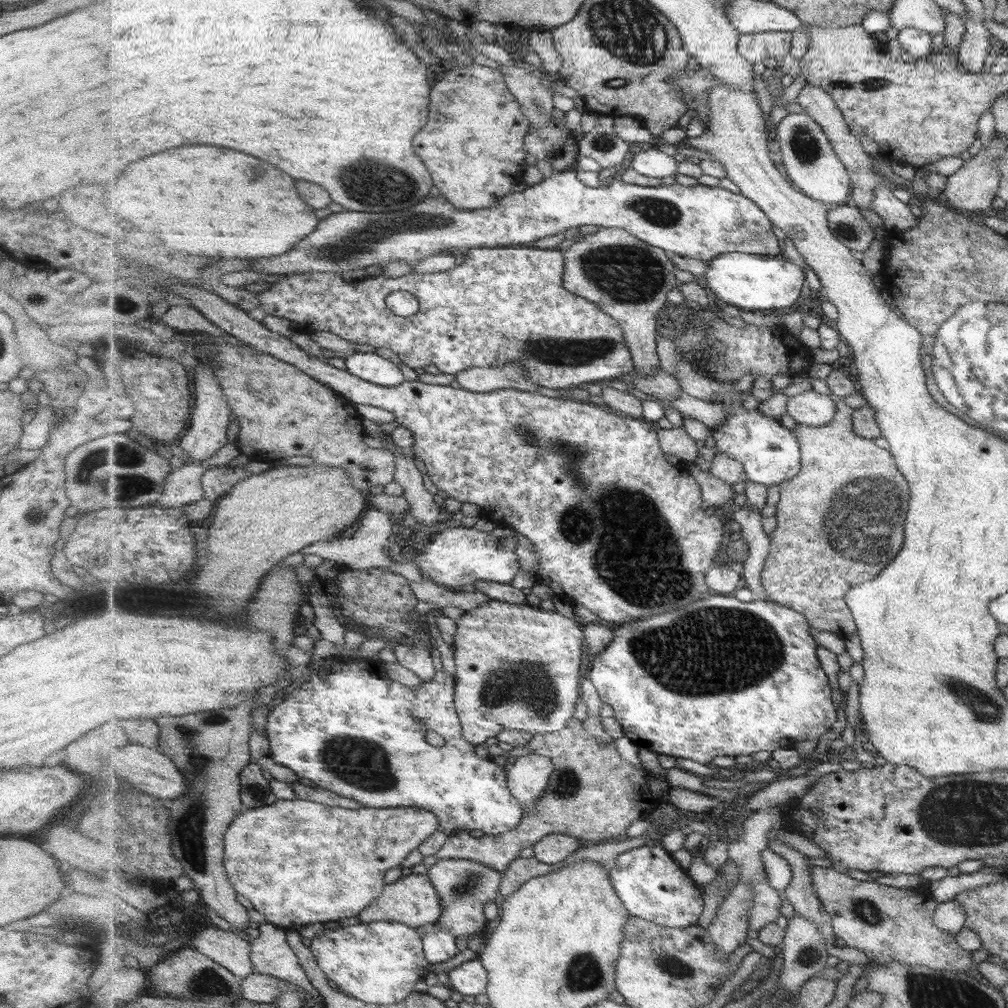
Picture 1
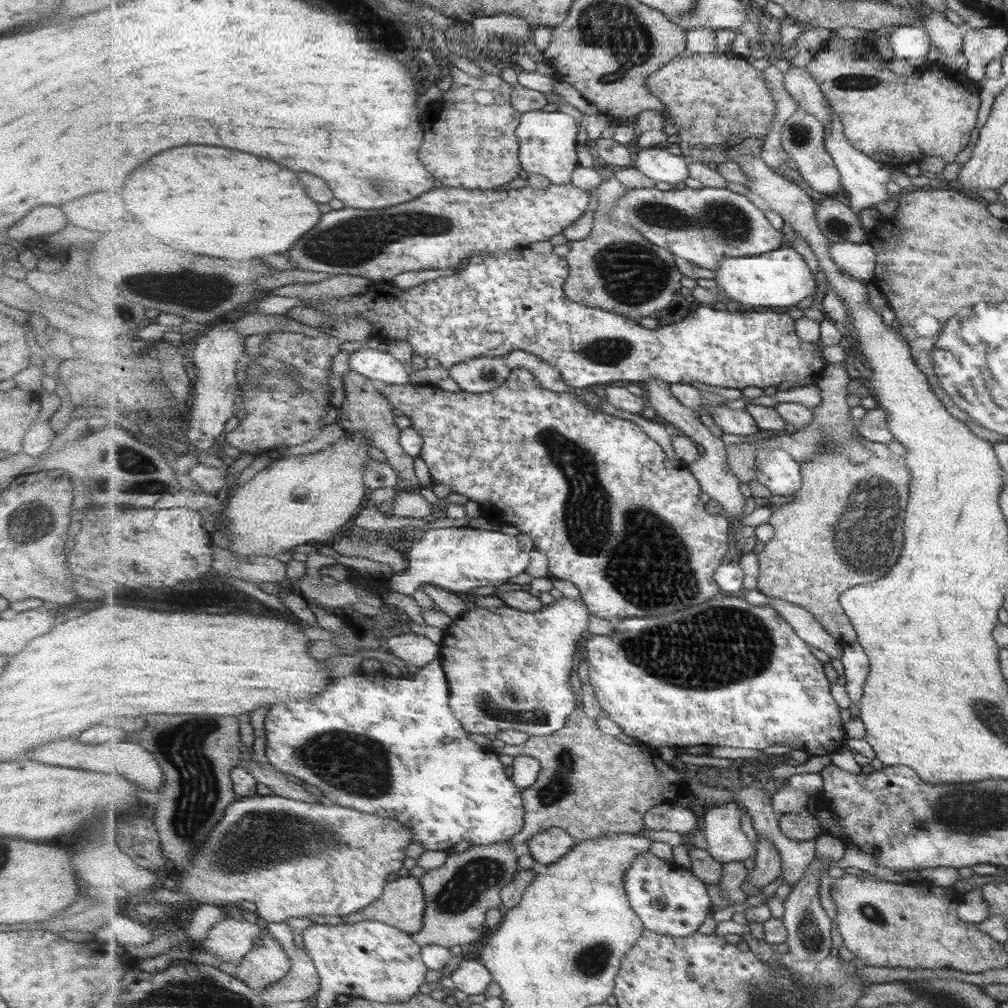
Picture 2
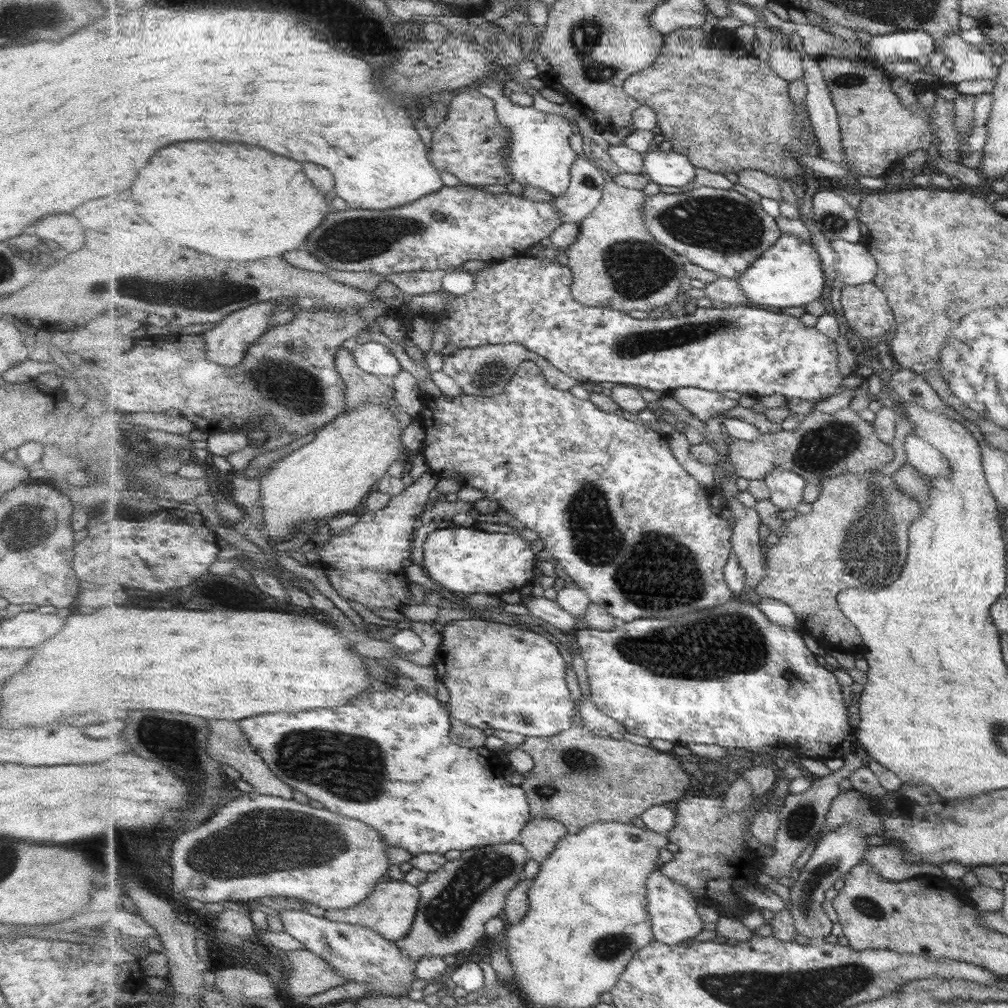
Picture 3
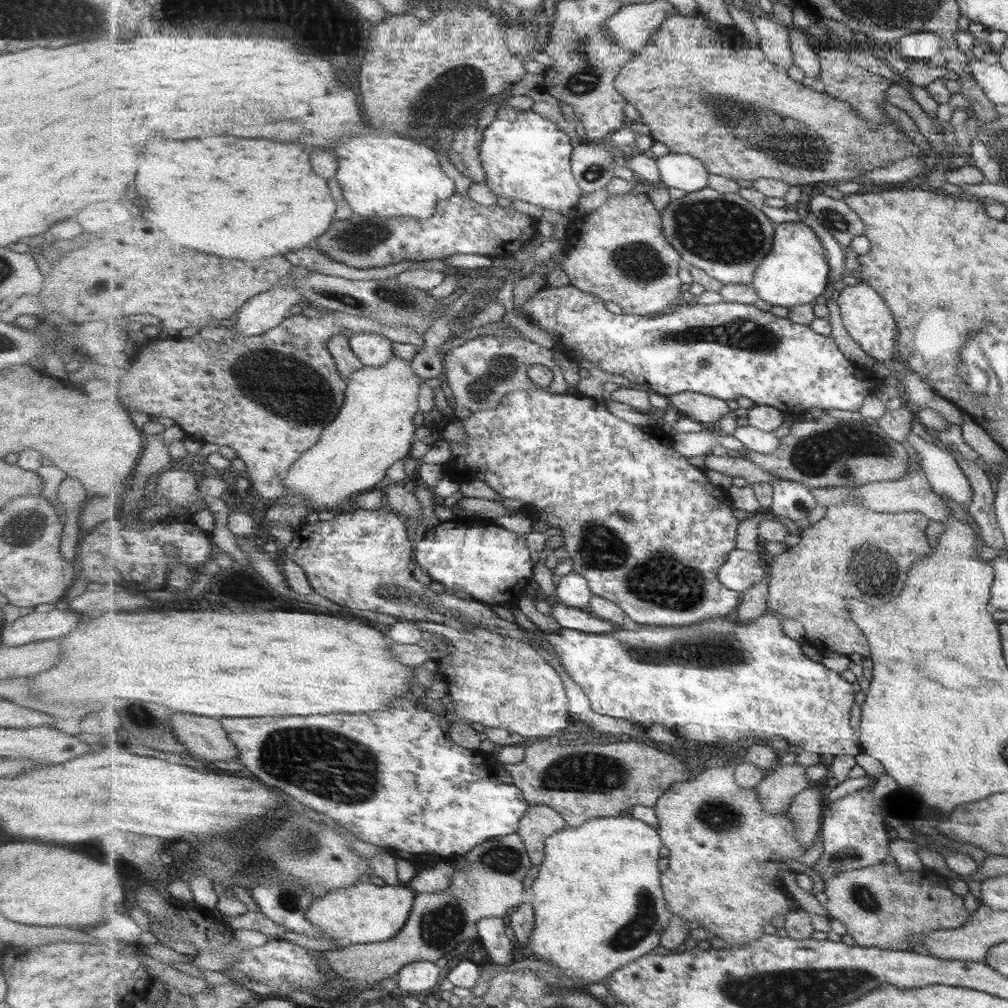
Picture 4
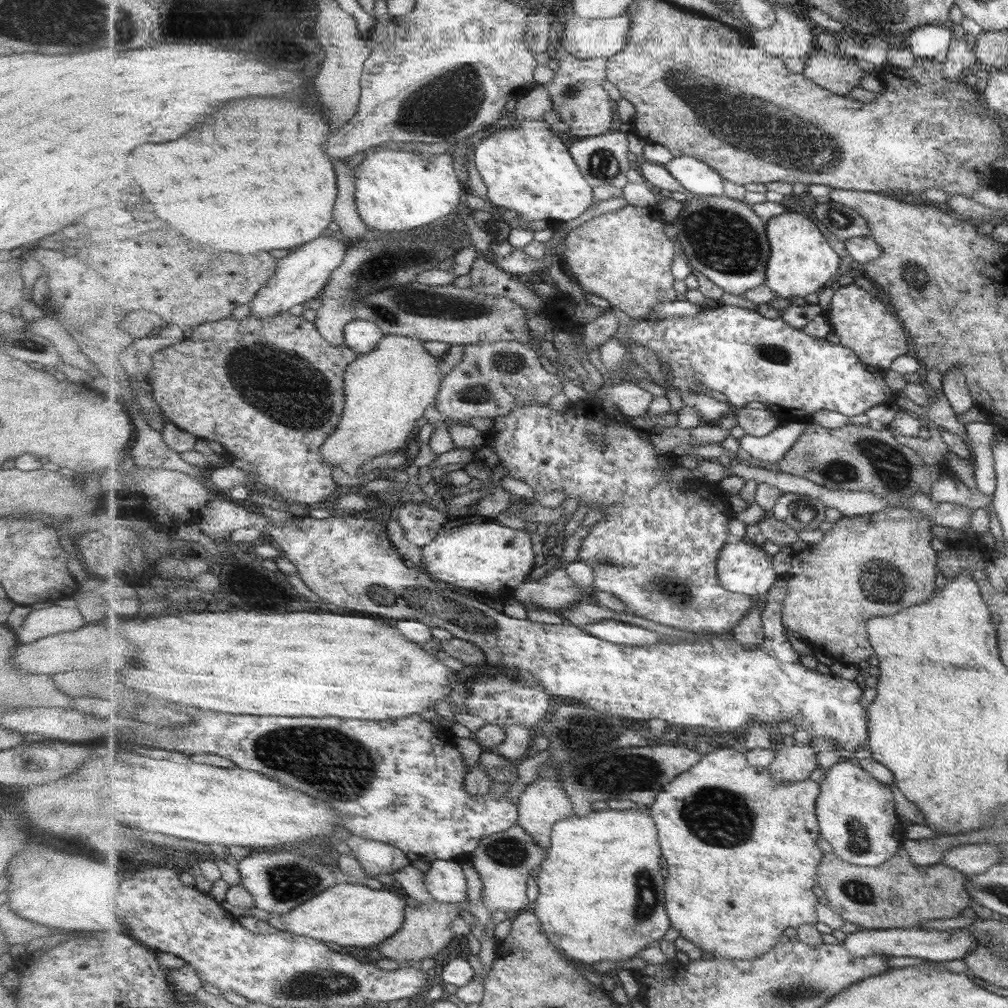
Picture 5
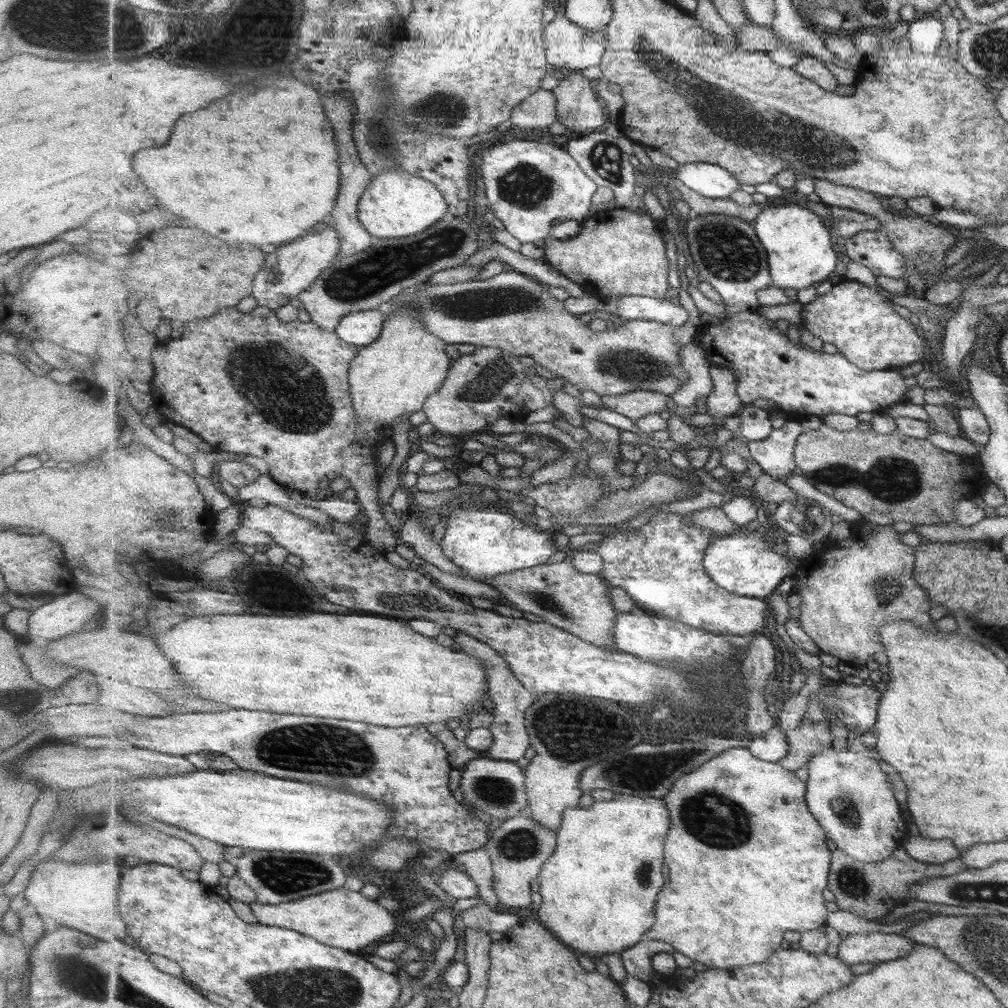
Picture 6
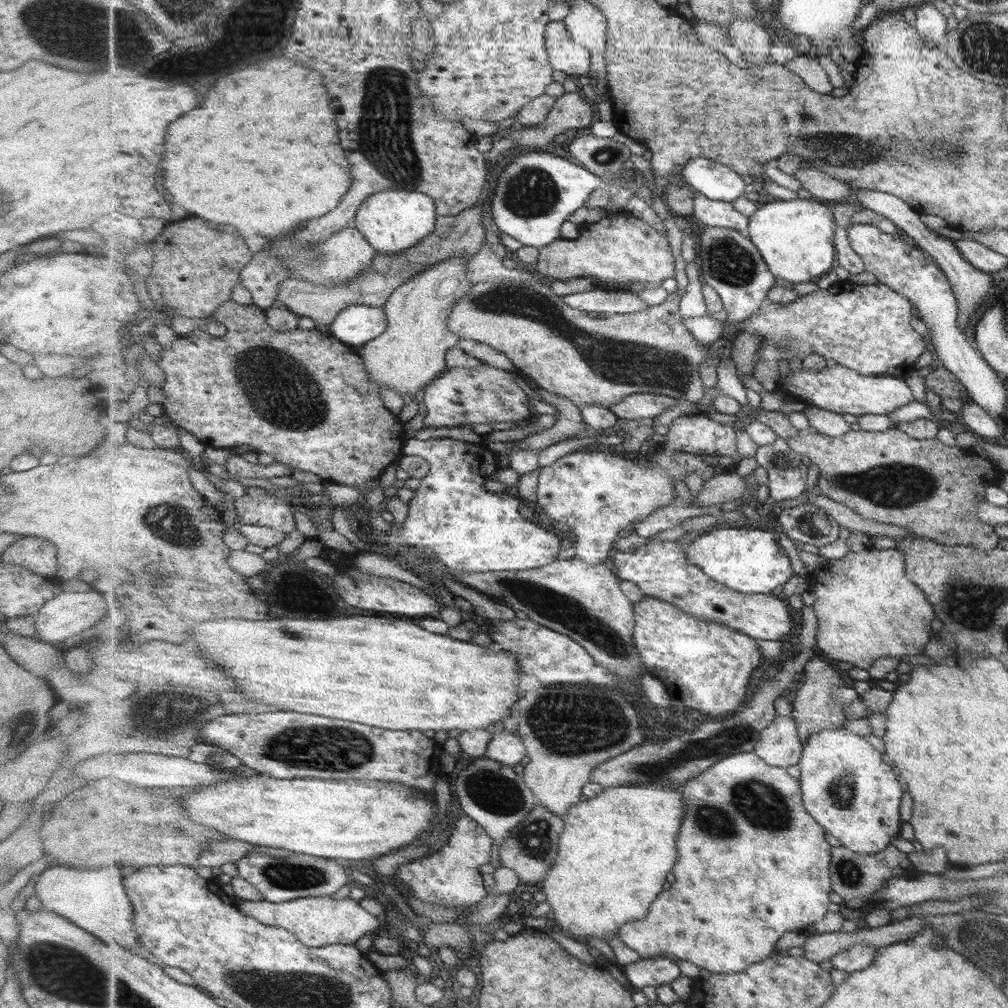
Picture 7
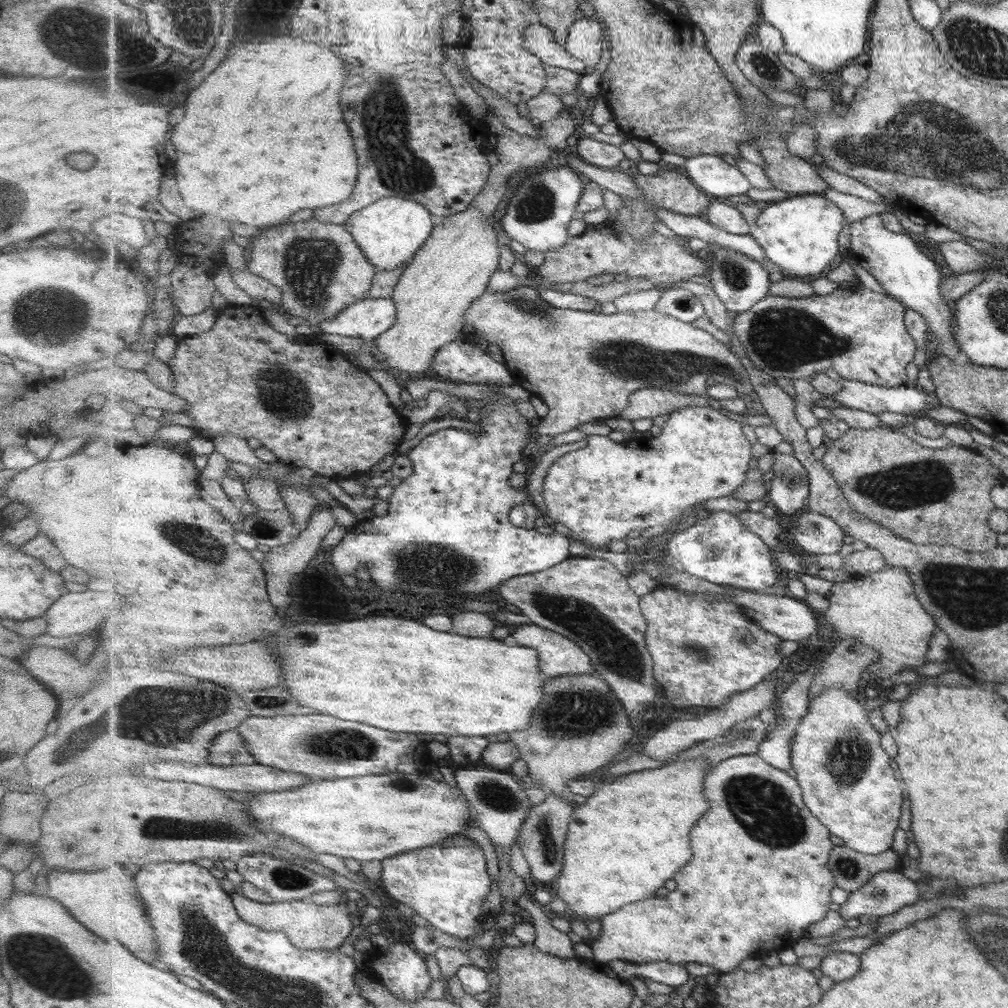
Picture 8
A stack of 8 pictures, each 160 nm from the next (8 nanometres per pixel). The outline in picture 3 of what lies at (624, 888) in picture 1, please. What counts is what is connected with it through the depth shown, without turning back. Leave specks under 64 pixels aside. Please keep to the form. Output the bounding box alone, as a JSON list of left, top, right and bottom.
[647,870,705,946]

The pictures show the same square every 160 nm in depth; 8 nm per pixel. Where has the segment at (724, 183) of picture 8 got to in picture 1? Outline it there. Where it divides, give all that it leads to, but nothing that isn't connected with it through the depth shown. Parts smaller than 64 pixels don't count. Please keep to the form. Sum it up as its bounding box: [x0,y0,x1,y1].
[629,149,679,182]

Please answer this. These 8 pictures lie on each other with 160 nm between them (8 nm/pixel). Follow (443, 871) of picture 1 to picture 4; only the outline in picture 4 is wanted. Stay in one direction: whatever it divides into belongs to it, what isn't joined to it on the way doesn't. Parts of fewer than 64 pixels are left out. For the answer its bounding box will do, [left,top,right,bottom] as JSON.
[318,832,534,987]

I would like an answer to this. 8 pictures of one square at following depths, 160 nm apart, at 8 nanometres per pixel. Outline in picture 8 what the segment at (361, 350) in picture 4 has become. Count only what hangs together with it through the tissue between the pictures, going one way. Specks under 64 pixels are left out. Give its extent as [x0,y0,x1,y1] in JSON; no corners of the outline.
[319,297,398,341]

